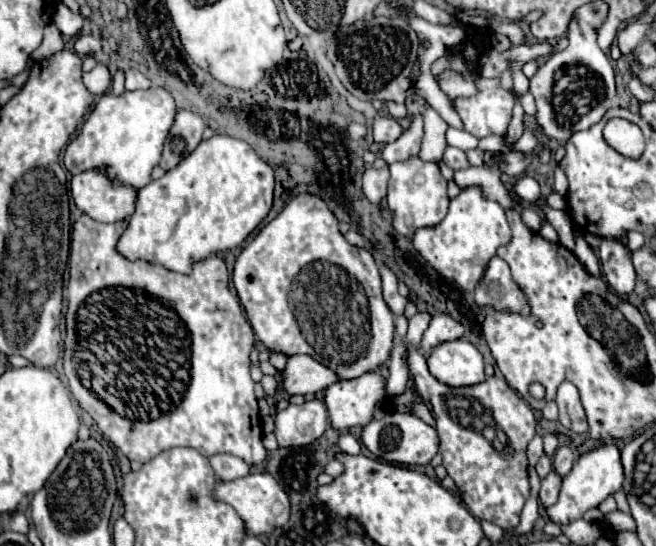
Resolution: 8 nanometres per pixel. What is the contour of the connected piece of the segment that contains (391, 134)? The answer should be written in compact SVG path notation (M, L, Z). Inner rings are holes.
M376 116L374 118L374 124L372 124L374 142L388 144L388 142L394 142L400 134L402 134L402 126L394 118L390 118L390 116L388 118L386 116Z

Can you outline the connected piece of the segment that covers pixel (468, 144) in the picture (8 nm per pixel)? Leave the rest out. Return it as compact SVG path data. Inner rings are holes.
M452 126L446 132L446 142L448 142L448 146L456 146L460 150L470 150L470 148L476 148L476 144L478 144L478 140L472 134L452 128Z

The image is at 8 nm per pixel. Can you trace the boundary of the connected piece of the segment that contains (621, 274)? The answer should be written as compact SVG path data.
M614 238L600 242L600 272L614 292L626 296L636 286L636 272L630 262L630 250Z

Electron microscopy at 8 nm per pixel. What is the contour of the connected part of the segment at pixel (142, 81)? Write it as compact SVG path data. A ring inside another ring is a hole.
M134 68L126 70L126 90L140 90L140 88L150 88L150 80Z

